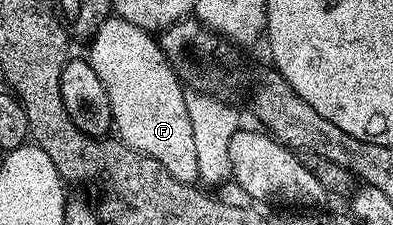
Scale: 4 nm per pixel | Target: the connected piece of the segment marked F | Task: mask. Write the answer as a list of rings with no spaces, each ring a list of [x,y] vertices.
[[[112,16],[103,21],[94,38],[90,39],[91,51],[86,51],[85,57],[91,63],[93,72],[101,76],[101,84],[105,84],[118,141],[133,148],[137,153],[160,162],[164,170],[168,170],[178,182],[191,184],[198,179],[199,173],[197,147],[193,141],[193,124],[189,124],[189,112],[185,108],[185,86],[168,62],[162,45],[151,38],[154,37],[149,36],[148,31],[139,30],[137,24],[129,24],[129,20]]]

